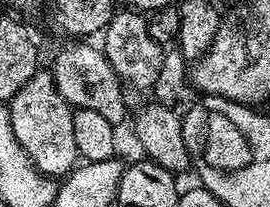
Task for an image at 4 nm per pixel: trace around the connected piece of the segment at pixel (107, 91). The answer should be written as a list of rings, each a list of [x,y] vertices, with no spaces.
[[[67,42],[63,49],[55,56],[55,65],[49,68],[51,77],[55,79],[57,90],[61,98],[70,104],[72,109],[84,108],[94,110],[116,126],[127,116],[127,104],[123,101],[125,85],[113,70],[109,58],[102,47],[95,42]]]

